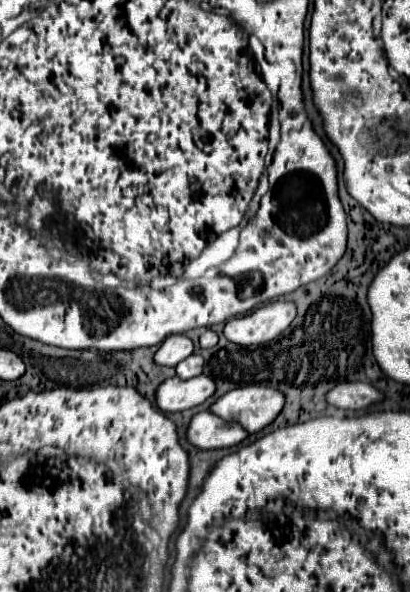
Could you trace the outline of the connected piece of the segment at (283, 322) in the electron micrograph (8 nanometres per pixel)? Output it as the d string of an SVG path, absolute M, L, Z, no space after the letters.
M286 300L268 302L250 314L232 318L224 326L224 336L240 346L264 344L274 340L290 326L296 316L296 306Z

